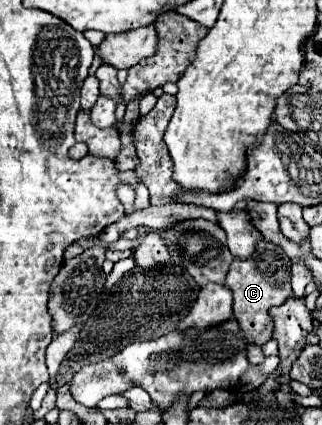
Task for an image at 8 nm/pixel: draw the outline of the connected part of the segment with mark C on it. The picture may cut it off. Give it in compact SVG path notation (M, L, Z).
M265 237L257 241L257 249L249 259L237 259L237 257L233 259L225 285L233 291L233 315L239 321L239 327L249 343L263 345L271 339L273 321L269 317L269 309L273 305L281 305L291 295L289 269L291 269L291 259L285 255L285 251L279 245L265 241Z

